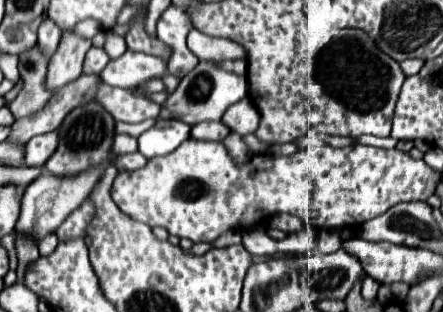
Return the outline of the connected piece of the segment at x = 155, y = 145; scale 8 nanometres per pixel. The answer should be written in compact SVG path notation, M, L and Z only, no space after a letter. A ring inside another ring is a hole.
M158 120L138 138L138 152L146 158L166 156L174 152L190 134L190 126L180 120Z

